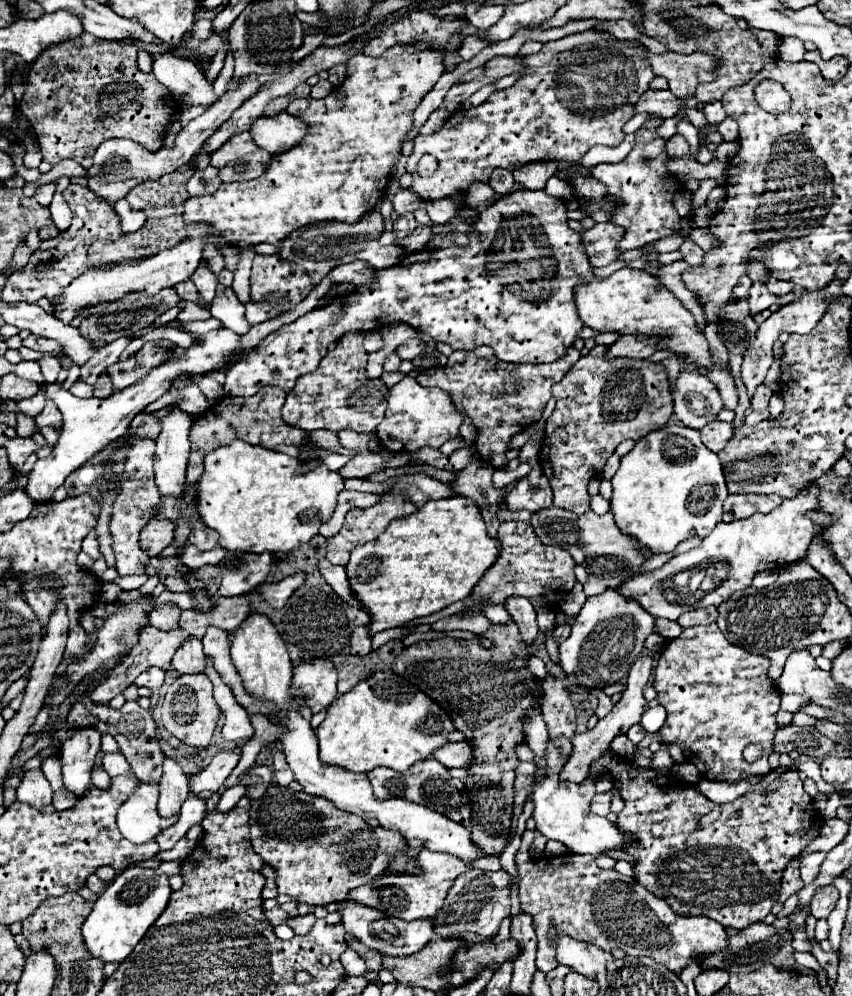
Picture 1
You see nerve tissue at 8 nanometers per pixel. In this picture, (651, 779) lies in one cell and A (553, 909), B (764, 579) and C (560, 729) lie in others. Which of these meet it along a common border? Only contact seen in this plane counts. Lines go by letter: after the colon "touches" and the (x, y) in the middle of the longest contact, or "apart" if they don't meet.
A: touches (673, 909)
B: apart
C: apart

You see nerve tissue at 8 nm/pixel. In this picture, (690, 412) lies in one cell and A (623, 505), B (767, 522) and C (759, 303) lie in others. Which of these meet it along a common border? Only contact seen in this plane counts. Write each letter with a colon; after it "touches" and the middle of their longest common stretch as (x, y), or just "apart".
A: touches (689, 427)
B: apart
C: apart

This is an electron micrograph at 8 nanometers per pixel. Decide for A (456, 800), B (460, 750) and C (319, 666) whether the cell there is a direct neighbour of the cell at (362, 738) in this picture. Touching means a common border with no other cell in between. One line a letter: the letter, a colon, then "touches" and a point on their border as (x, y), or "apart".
A: touches (390, 768)
B: touches (437, 749)
C: touches (334, 701)

